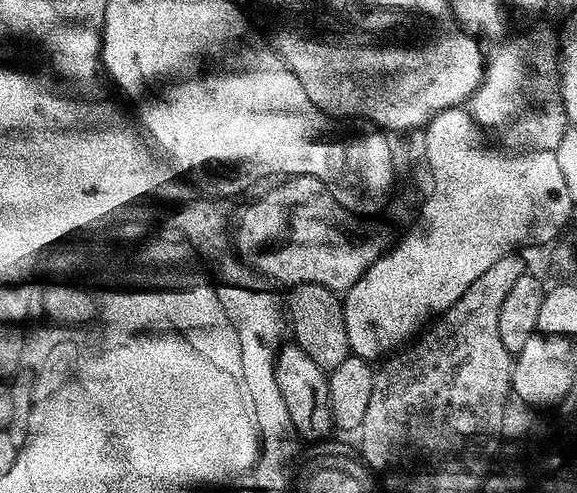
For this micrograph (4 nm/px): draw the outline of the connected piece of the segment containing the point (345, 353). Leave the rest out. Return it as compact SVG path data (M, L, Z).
M319 283L295 285L288 293L287 325L291 333L293 329L292 340L303 347L303 351L307 351L307 355L312 361L319 363L321 369L331 371L339 367L343 359L351 356L342 298Z

